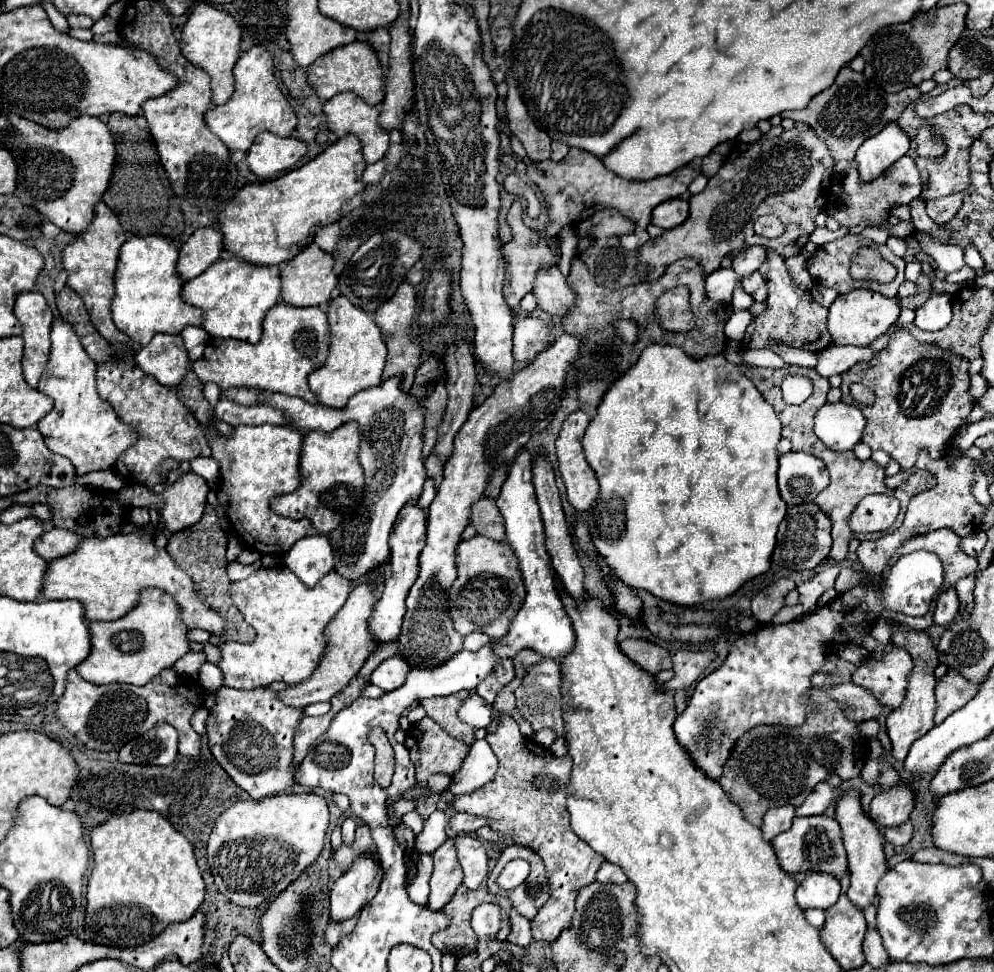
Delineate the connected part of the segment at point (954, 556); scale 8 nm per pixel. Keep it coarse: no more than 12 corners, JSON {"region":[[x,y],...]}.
{"region":[[951,530],[915,536],[887,562],[887,575],[901,556],[935,552],[943,564],[945,586],[977,570],[961,538]]}

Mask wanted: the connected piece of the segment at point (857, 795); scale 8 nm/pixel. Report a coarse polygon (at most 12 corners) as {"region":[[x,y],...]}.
{"region":[[861,792],[837,800],[851,886],[863,910],[875,902],[887,872],[877,824],[861,808]]}

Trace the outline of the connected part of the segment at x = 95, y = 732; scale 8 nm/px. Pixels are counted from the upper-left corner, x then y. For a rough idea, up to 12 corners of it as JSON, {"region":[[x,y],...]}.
{"region":[[163,670],[145,686],[67,672],[59,722],[93,750],[121,750],[159,722],[197,758],[199,686]]}

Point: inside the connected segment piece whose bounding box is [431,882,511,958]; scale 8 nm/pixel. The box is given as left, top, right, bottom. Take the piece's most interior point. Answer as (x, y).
(460, 940)

